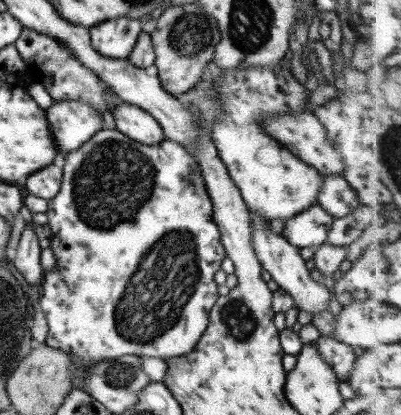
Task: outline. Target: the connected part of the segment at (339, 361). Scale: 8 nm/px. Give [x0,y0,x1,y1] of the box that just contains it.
[311,336,358,386]

